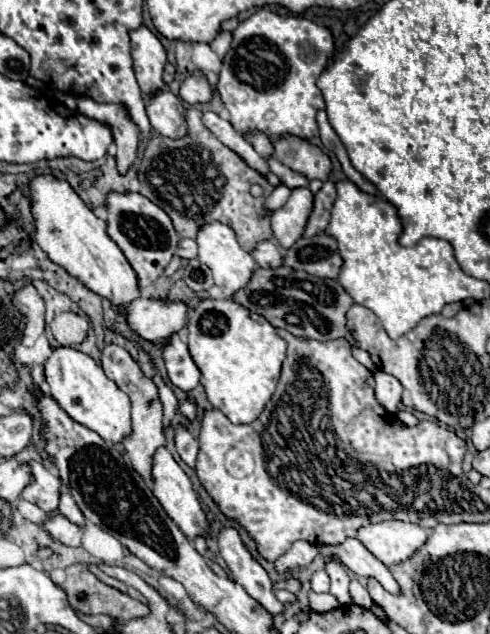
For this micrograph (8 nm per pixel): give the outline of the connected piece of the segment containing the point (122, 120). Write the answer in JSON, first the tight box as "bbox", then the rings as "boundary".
{"bbox":[78,98,138,174],"boundary":[[[78,98],[78,112],[94,118],[98,122],[106,122],[110,126],[114,144],[116,144],[116,162],[118,170],[124,174],[136,160],[138,150],[138,126],[132,122],[126,106],[122,104],[100,104],[92,98]]]}

